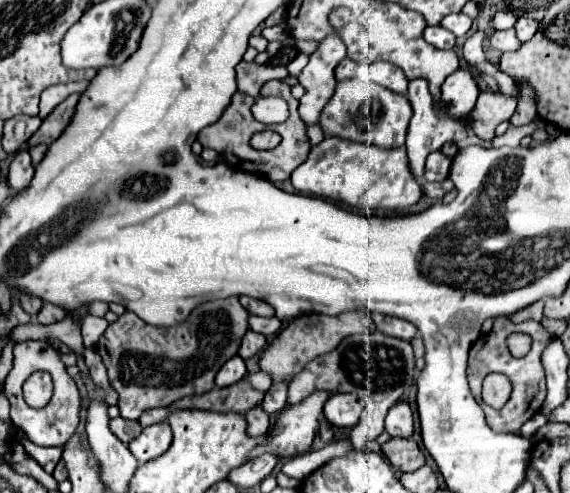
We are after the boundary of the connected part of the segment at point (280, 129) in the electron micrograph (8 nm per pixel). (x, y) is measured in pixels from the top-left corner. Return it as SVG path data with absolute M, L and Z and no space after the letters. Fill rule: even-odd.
M270 80L270 82L266 82L262 86L262 96L282 96L290 106L290 118L286 122L282 122L282 124L272 124L272 126L256 122L252 118L252 114L250 114L252 96L248 96L244 92L236 92L232 96L230 106L222 114L222 118L216 124L204 128L198 134L198 142L204 148L216 150L224 158L224 162L234 170L252 172L252 174L264 174L264 178L268 178L272 182L280 182L280 180L290 178L290 174L308 158L310 144L308 144L308 136L306 136L306 126L302 124L302 120L298 116L298 100L290 94L290 86L286 82L282 82L282 80ZM260 130L276 130L282 136L282 142L274 150L252 150L250 144L248 144L250 136L254 132L260 132Z

